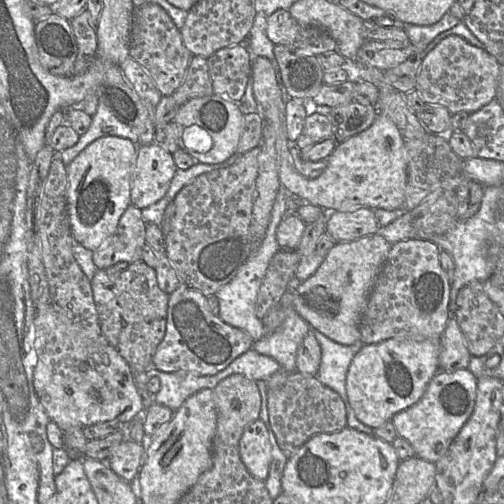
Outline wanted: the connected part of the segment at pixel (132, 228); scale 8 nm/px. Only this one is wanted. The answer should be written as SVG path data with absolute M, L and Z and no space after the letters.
M130 205L112 236L102 247L93 251L93 263L97 269L109 268L119 262L140 261L142 248L146 244L146 225L141 209Z

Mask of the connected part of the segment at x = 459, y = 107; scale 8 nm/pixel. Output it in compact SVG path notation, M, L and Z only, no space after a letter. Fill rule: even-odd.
M451 35L440 41L422 60L417 74L416 90L427 104L439 104L453 115L458 112L474 113L498 97L501 64L484 49L470 44L463 37Z

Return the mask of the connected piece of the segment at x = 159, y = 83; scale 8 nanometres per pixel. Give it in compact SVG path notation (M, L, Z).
M145 2L134 7L129 56L149 73L163 97L182 85L193 54L184 45L180 30L166 10L156 3Z

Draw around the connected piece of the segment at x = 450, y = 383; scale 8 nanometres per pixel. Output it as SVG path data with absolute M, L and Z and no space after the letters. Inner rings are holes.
M468 369L439 371L425 394L411 407L398 412L392 422L399 437L413 447L416 457L436 463L473 413L477 396L477 377Z

